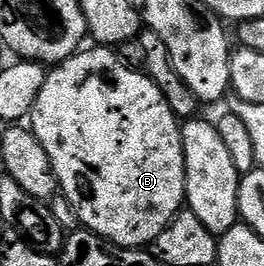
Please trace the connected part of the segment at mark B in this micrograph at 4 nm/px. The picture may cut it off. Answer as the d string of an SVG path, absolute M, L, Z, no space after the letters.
M80 49L48 73L45 88L31 109L29 126L41 140L41 148L49 152L62 197L73 204L80 223L112 246L147 248L187 201L181 122L146 73L130 70L114 49L87 49Z

